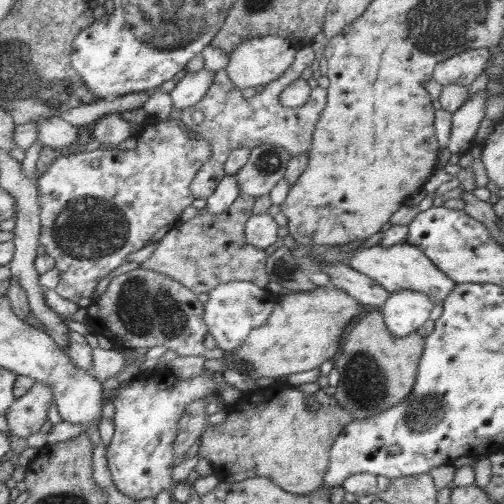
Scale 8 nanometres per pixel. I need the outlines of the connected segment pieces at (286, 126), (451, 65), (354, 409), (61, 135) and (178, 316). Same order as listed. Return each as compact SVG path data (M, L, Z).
M311 45L296 51L296 56L290 68L274 81L264 85L264 90L250 98L242 95L241 89L234 86L225 69L214 73L212 84L204 98L194 106L182 110L181 122L190 127L193 132L202 136L212 150L211 157L204 161L200 170L194 176L190 193L194 199L208 199L220 180L225 176L224 163L232 150L240 147L253 149L260 145L280 146L290 154L298 156L311 149L313 132L320 118L320 112L325 110L326 90L317 89L304 105L286 107L280 103L280 93L292 81L298 79L304 69L315 61L315 52Z
M477 48L455 54L439 62L432 72L432 78L444 85L468 87L480 75L490 60L490 49Z
M367 307L366 312L345 329L337 355L332 358L333 366L339 372L337 391L333 397L336 398L336 402L344 410L350 410L353 420L370 418L370 416L380 414L386 408L394 406L394 404L400 404L414 388L414 382L416 382L418 374L418 360L422 356L424 346L425 337L417 332L408 334L404 338L394 336L385 325L380 311L376 308Z
M50 116L38 120L38 140L44 146L66 148L78 142L78 127L72 126L62 117Z
M138 267L112 278L106 291L83 310L82 317L91 324L96 333L109 338L116 347L137 349L164 346L167 350L174 350L176 356L216 358L204 346L208 329L206 321L203 320L203 303L198 299L198 295L182 283L158 271Z

